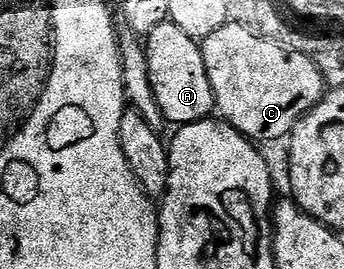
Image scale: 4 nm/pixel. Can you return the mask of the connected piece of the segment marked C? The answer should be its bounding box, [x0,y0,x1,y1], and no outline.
[200,21,326,144]

